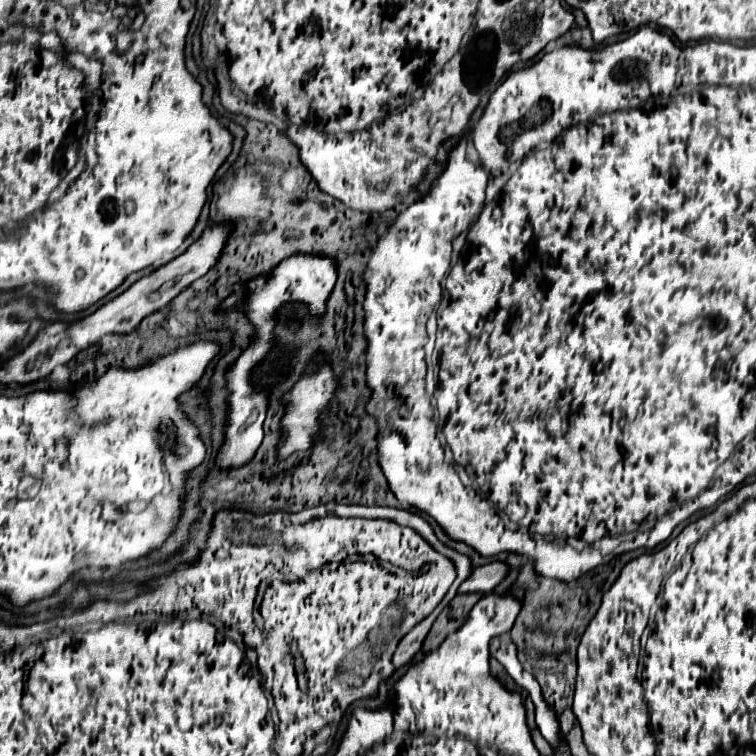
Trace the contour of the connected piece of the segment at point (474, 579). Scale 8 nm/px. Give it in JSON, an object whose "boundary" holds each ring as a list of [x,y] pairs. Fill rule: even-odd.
{"boundary":[[[490,562],[474,568],[472,576],[462,582],[458,592],[492,592],[492,588],[508,576],[508,570],[510,568],[506,562]]]}

